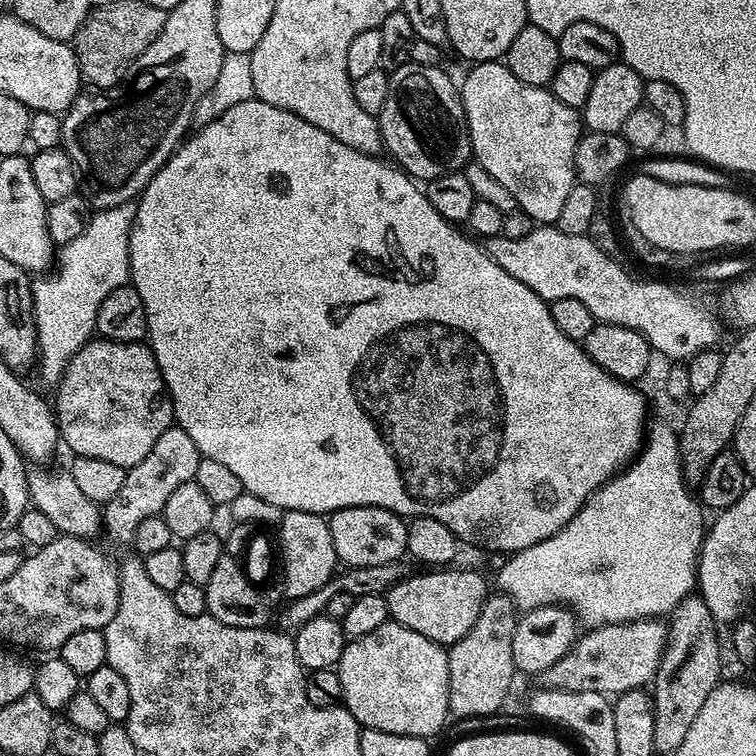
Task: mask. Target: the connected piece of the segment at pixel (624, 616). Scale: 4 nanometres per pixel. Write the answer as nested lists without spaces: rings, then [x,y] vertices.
[[[656,424],[653,428],[651,425],[647,429],[646,439],[640,451],[636,453],[631,463],[602,485],[578,510],[578,514],[574,514],[574,518],[570,518],[570,522],[566,522],[566,526],[562,526],[562,530],[558,530],[558,534],[554,534],[534,546],[526,546],[526,550],[511,553],[505,559],[508,561],[496,572],[496,584],[500,587],[497,589],[513,600],[517,609],[520,610],[541,608],[542,606],[570,606],[571,611],[578,617],[579,623],[588,628],[600,628],[604,624],[625,624],[631,620],[667,617],[678,606],[678,602],[682,602],[686,597],[693,595],[698,584],[696,578],[698,561],[696,559],[700,556],[700,543],[703,540],[705,543],[706,540],[705,509],[699,499],[693,493],[691,496],[688,491],[690,491],[690,488],[684,479],[684,471],[680,461],[680,437],[677,429],[671,428],[668,424]]]

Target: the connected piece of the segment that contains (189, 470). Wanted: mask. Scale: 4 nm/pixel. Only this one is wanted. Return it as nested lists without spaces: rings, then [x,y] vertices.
[[[178,426],[162,430],[162,435],[158,437],[158,442],[154,442],[150,454],[146,454],[146,458],[142,458],[142,462],[138,462],[133,468],[127,469],[122,490],[118,490],[118,494],[114,494],[114,498],[110,498],[110,502],[103,505],[103,527],[112,531],[112,536],[118,543],[131,545],[134,530],[138,530],[138,525],[145,518],[161,515],[170,494],[174,494],[174,490],[182,486],[182,482],[195,480],[201,458],[198,446],[194,446],[186,430]]]

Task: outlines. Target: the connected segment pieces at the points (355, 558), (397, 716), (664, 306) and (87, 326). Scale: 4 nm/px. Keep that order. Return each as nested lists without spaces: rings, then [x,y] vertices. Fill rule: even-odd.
[[[378,506],[339,508],[327,517],[330,538],[334,538],[337,561],[348,568],[382,566],[382,562],[397,562],[407,553],[405,517]]]
[[[389,622],[371,634],[347,641],[338,671],[342,678],[343,707],[364,728],[432,738],[450,720],[445,645],[422,638],[422,634],[406,626]]]
[[[536,226],[530,234],[526,234],[526,238],[506,238],[502,234],[489,236],[482,247],[491,260],[498,262],[498,266],[510,274],[510,278],[518,278],[522,286],[530,286],[530,290],[542,299],[551,302],[558,298],[578,298],[578,302],[586,302],[590,314],[594,314],[599,323],[622,326],[645,336],[653,353],[660,355],[661,352],[668,362],[687,362],[699,352],[715,349],[720,340],[721,321],[700,305],[694,293],[683,292],[672,284],[659,284],[656,280],[635,280],[619,264],[619,259],[607,256],[588,236],[562,234],[562,230],[554,226]]]
[[[132,202],[117,208],[99,209],[89,219],[86,230],[82,230],[74,242],[59,249],[58,267],[47,274],[37,275],[31,281],[38,369],[41,378],[51,386],[59,385],[74,354],[93,339],[98,306],[102,306],[106,294],[129,283],[130,230],[135,217],[136,205]]]

